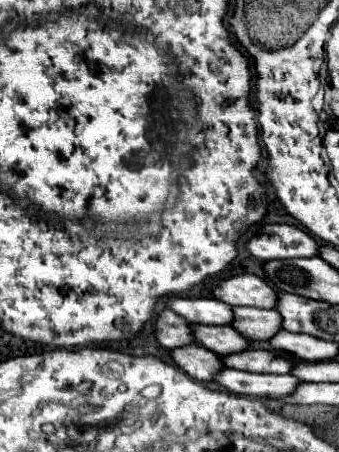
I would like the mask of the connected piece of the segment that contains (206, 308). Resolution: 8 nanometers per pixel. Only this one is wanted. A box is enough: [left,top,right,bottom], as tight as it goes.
[167,297,233,325]

